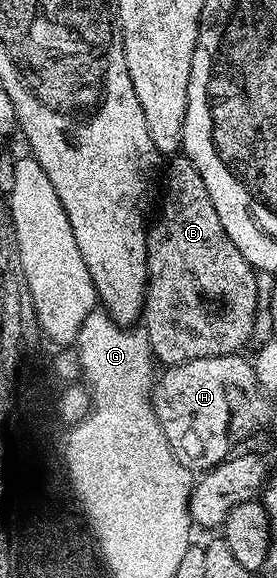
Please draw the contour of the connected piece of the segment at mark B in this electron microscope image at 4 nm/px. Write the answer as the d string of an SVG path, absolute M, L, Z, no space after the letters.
M184 157L170 158L168 163L165 187L169 192L161 203L157 224L147 231L149 284L143 331L149 336L154 360L161 365L208 355L232 355L240 352L253 335L259 275L247 257L235 249L235 241L227 237L199 169Z

